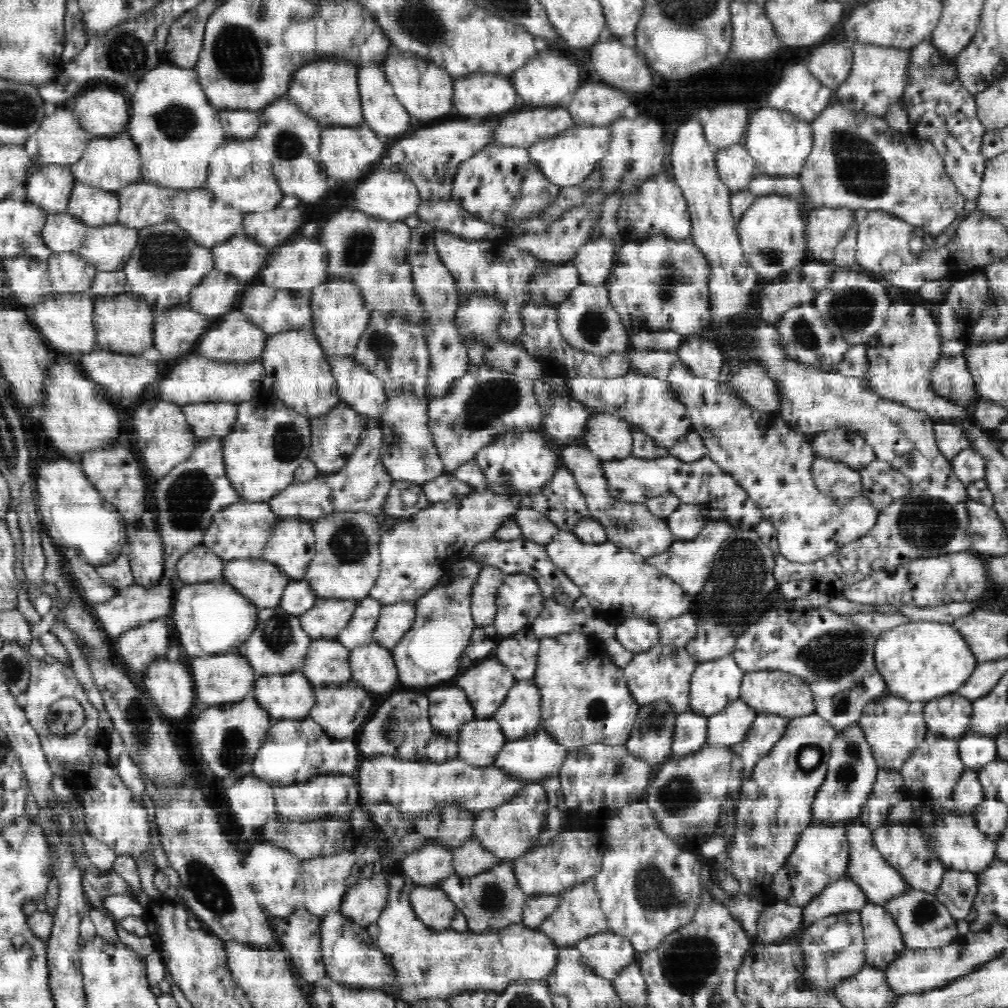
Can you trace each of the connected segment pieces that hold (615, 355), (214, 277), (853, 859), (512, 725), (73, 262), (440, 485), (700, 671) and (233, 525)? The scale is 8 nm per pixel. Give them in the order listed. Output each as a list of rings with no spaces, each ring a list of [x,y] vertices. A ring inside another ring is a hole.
[[[527,304],[522,310],[524,319],[523,330],[517,336],[518,346],[522,347],[530,356],[533,356],[542,366],[546,377],[579,378],[579,376],[593,376],[593,378],[617,378],[632,372],[627,352],[612,352],[606,356],[594,356],[581,350],[572,348],[560,334],[558,323],[558,305]]]
[[[212,270],[197,284],[190,294],[190,306],[208,318],[228,314],[240,300],[240,284],[226,274]]]
[[[857,821],[848,822],[848,837],[850,844],[849,868],[845,872],[858,886],[864,890],[867,902],[881,903],[882,905],[891,898],[898,896],[909,888],[908,882],[902,878],[900,871],[886,863],[882,854],[873,843],[870,827]]]
[[[532,678],[519,679],[508,690],[506,700],[498,707],[494,718],[502,726],[502,733],[507,741],[522,739],[526,735],[532,735],[541,725],[541,690],[538,690],[536,682]]]
[[[54,253],[47,261],[48,277],[55,293],[86,292],[97,271],[75,253]]]
[[[453,474],[440,475],[421,485],[425,497],[432,503],[448,502],[474,492],[473,486],[458,480]]]
[[[726,654],[726,656],[716,660],[699,663],[691,676],[690,710],[708,717],[722,712],[731,702],[739,699],[744,675],[745,672],[738,666],[732,654]]]
[[[241,500],[214,514],[213,522],[204,531],[203,545],[224,561],[259,558],[277,522],[278,516],[274,514],[268,502]]]

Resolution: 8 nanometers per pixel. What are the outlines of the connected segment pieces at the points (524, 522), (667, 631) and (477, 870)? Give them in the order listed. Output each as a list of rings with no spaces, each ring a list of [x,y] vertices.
[[[520,507],[514,520],[521,527],[522,536],[541,545],[548,545],[557,536],[559,528],[532,508]]]
[[[692,610],[670,618],[660,626],[660,644],[672,645],[679,649],[694,641],[697,636],[697,617]]]
[[[474,837],[466,840],[462,847],[453,850],[453,867],[458,876],[480,874],[501,861]]]

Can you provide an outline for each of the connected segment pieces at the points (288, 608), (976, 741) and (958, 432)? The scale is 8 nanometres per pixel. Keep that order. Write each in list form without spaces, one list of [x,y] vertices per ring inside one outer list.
[[[305,578],[290,580],[283,590],[279,607],[288,614],[299,616],[310,610],[317,600],[317,594]]]
[[[972,734],[960,738],[958,753],[966,769],[979,770],[998,759],[998,748],[991,735]]]
[[[939,419],[935,423],[934,434],[940,452],[952,463],[954,456],[969,446],[964,426],[954,419]]]

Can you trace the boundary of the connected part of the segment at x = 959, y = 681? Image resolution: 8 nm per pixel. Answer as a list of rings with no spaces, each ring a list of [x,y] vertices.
[[[908,620],[902,626],[883,632],[873,651],[877,670],[884,675],[888,686],[886,693],[908,702],[927,703],[944,695],[956,694],[978,664],[964,635],[948,622]]]

